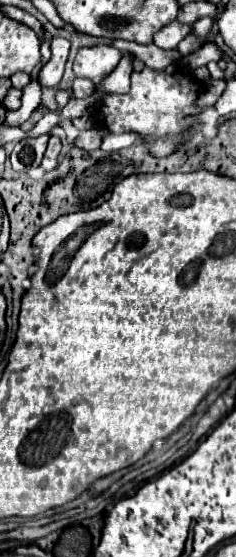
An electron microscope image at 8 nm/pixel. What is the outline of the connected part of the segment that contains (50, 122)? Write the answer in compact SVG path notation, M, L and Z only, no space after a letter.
M47 113L47 115L43 115L43 119L41 119L33 129L39 129L39 125L41 125L39 131L45 135L45 133L51 133L51 129L59 125L59 121L61 121L61 115L57 115L57 113Z

